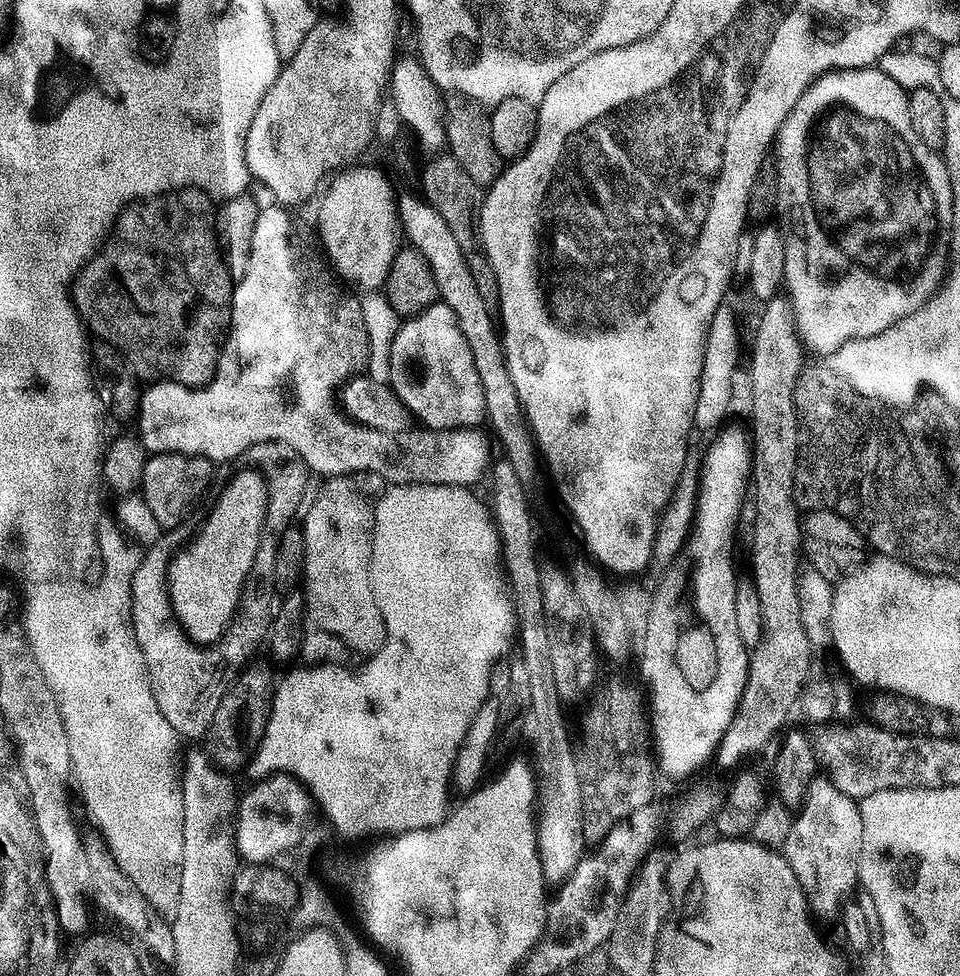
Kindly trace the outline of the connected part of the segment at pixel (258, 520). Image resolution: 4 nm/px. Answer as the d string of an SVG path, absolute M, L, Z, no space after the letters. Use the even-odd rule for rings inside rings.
M243 470L228 485L224 488L224 493L216 500L216 505L212 508L212 513L208 516L208 521L204 524L204 529L196 536L196 541L189 546L185 552L179 551L172 559L172 565L168 572L168 588L170 589L170 595L172 603L174 605L175 613L177 619L183 625L183 629L187 632L188 637L190 637L195 644L203 646L212 646L219 641L220 637L228 631L228 626L232 622L232 617L236 614L236 609L240 606L240 593L244 591L244 582L248 579L248 575L252 572L252 564L256 561L256 552L259 550L262 543L262 537L260 537L260 532L265 531L264 526L264 509L267 503L267 489L264 486L263 477L259 472L255 470Z

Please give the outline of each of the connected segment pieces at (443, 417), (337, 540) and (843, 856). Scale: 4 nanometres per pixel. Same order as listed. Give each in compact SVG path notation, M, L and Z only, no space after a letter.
M443 302L401 323L390 348L388 384L425 429L474 428L485 423L482 382L478 370L474 370L470 346L450 306Z
M348 472L344 476L334 476L323 481L320 493L311 500L303 513L304 524L302 531L304 534L304 574L302 577L302 591L304 593L304 637L301 640L300 656L303 663L308 666L319 666L321 664L335 664L337 666L356 666L369 656L376 656L378 650L388 637L386 622L382 618L382 610L378 610L378 602L374 598L372 589L372 531L376 521L376 504L380 501L382 493L385 491L386 482L378 474L373 472Z
M826 778L813 779L808 788L804 807L792 821L790 838L786 838L782 855L788 861L790 870L798 878L798 886L804 892L808 907L817 917L841 915L844 904L850 900L852 891L857 891L860 878L860 855L862 854L862 814L857 801L852 800L842 790L838 790Z

